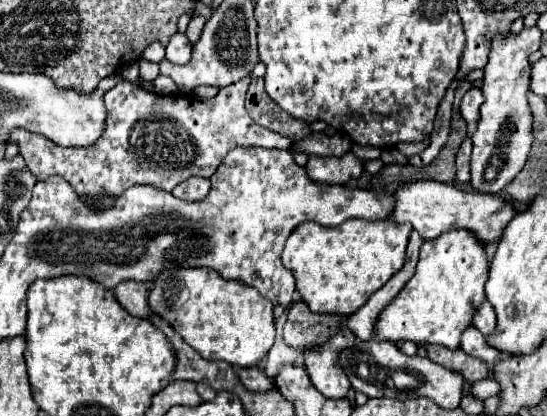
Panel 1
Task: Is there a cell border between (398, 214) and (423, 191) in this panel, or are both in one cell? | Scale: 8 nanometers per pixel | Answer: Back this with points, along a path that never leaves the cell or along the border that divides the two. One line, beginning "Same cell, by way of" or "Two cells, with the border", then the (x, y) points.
Same cell, by way of (398, 210)

